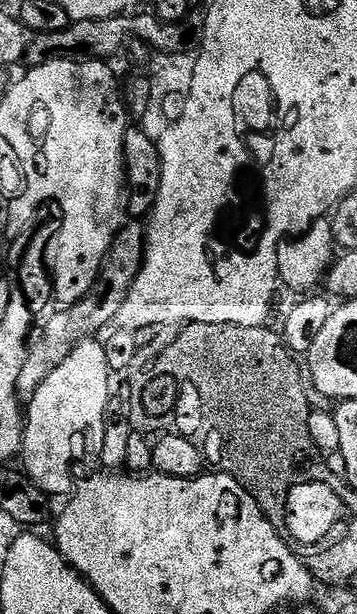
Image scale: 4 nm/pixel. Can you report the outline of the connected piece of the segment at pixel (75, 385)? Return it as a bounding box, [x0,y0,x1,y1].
[22,339,113,499]

